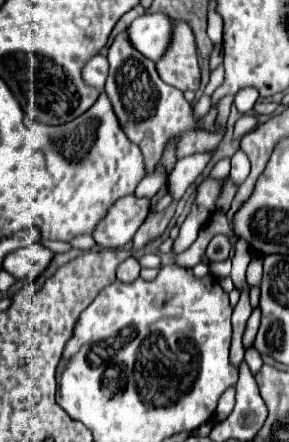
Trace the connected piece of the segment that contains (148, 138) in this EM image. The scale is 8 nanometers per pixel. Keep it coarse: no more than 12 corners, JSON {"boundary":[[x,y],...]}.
{"boundary":[[125,33],[109,47],[105,93],[153,173],[169,137],[177,157],[223,139],[197,131],[191,103],[155,73]]}

